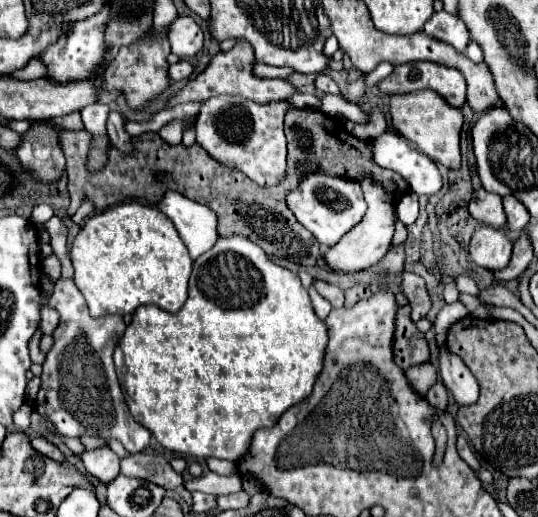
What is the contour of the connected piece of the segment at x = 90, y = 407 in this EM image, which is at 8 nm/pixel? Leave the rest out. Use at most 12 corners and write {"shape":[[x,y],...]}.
{"shape":[[75,282],[35,410],[65,436],[99,434],[127,452],[151,432],[133,420],[113,368],[123,318],[91,318]]}

